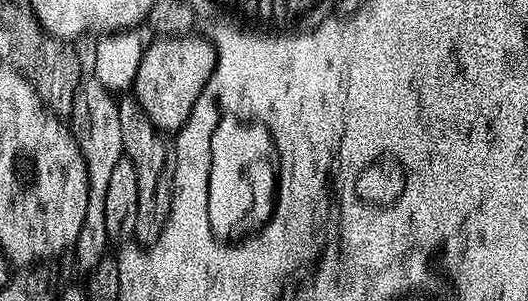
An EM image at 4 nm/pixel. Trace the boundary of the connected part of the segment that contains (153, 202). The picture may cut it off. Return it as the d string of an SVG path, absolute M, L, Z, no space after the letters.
M140 115L136 122L131 122L126 133L126 153L140 173L140 218L136 224L136 237L151 242L164 233L172 220L172 206L176 195L178 176L178 153L161 130L148 119Z

